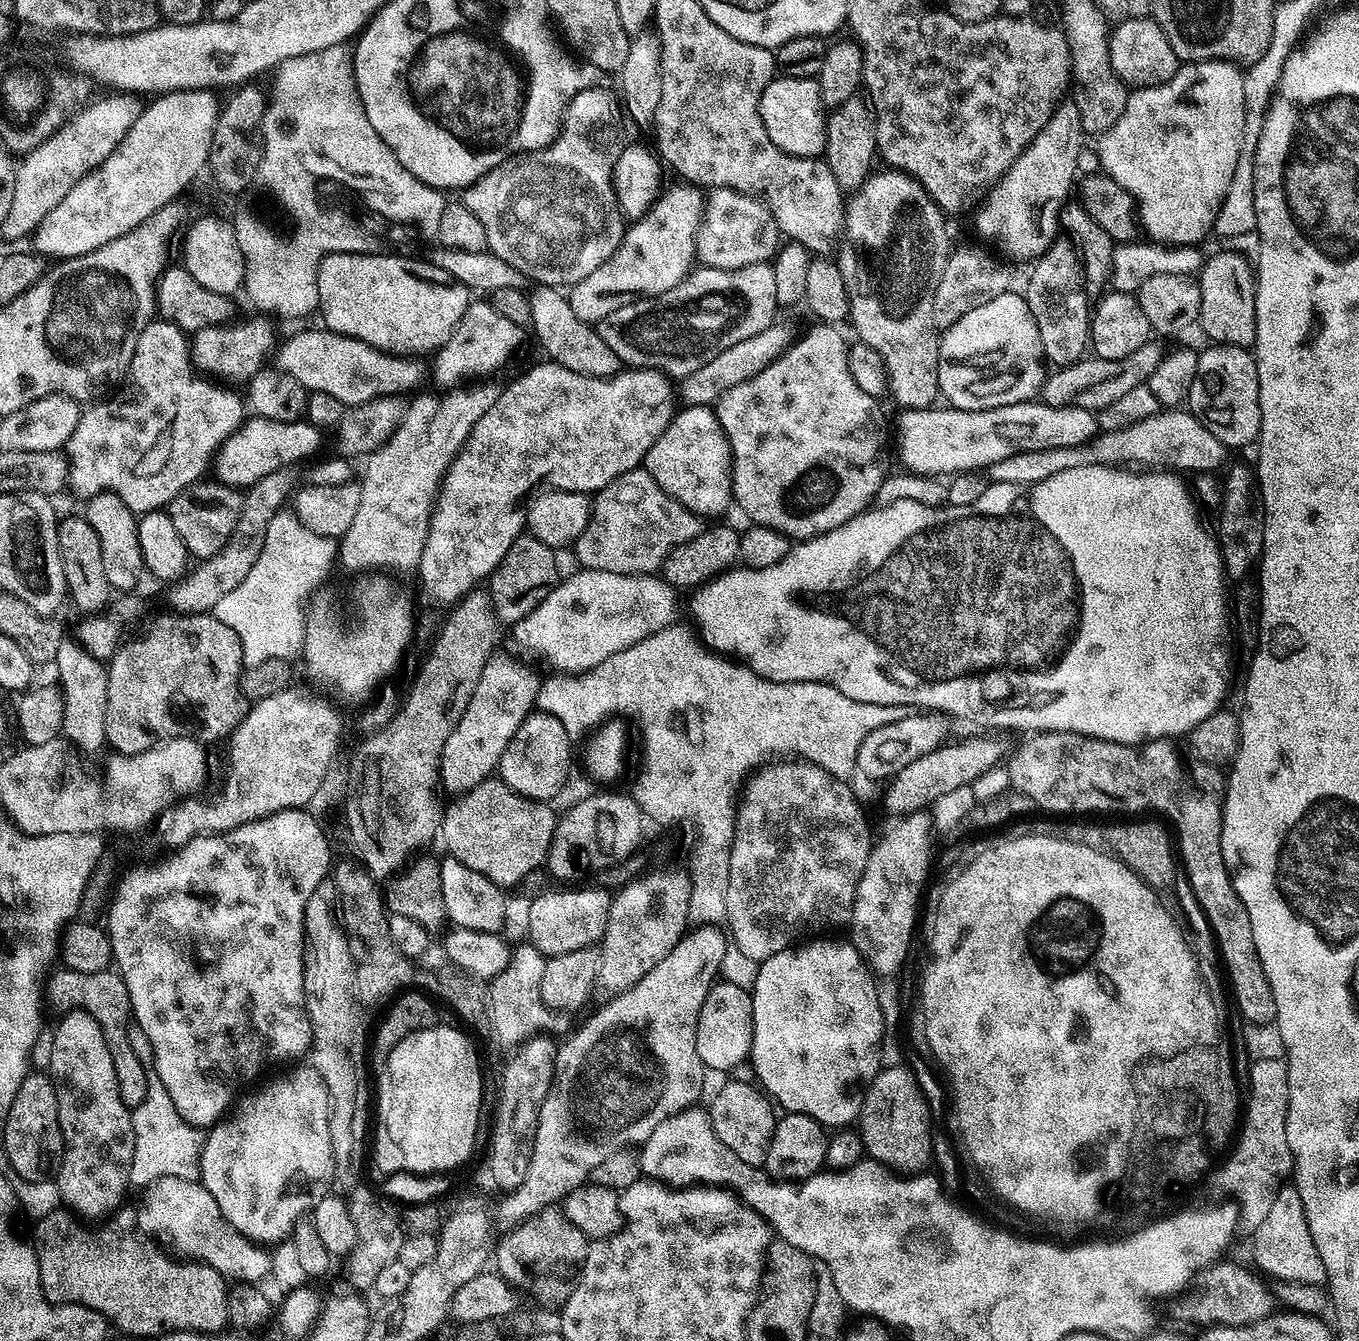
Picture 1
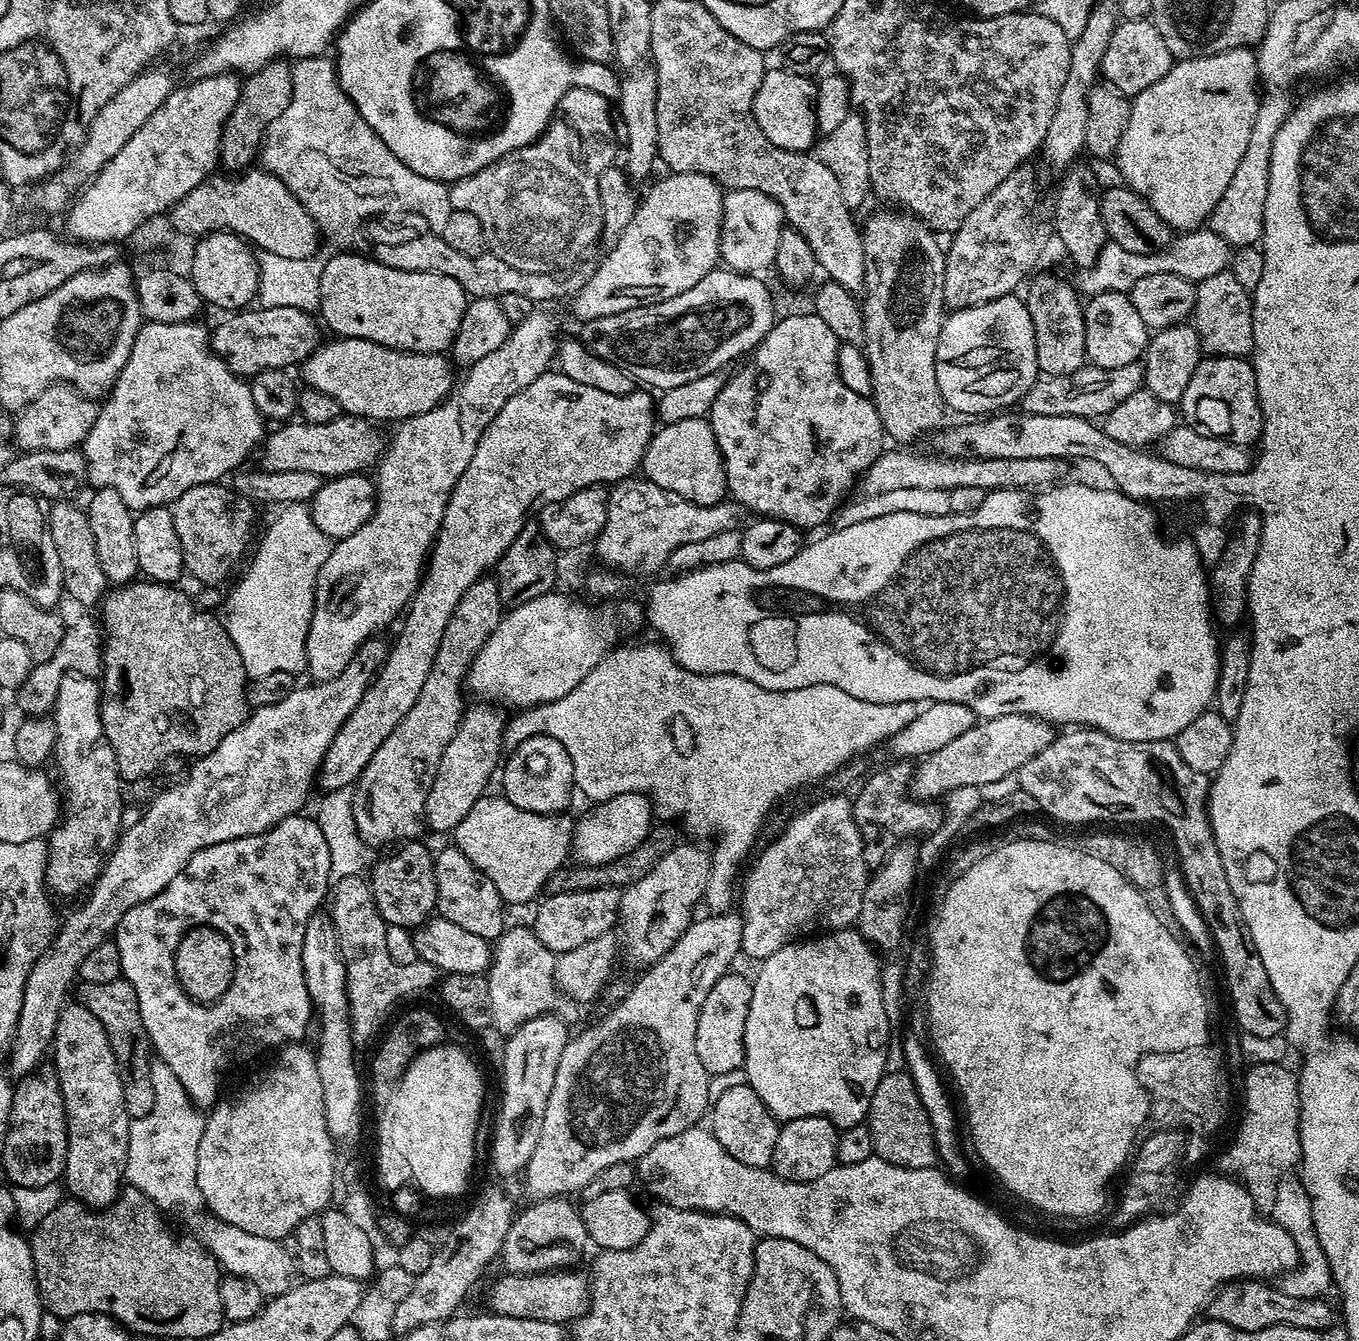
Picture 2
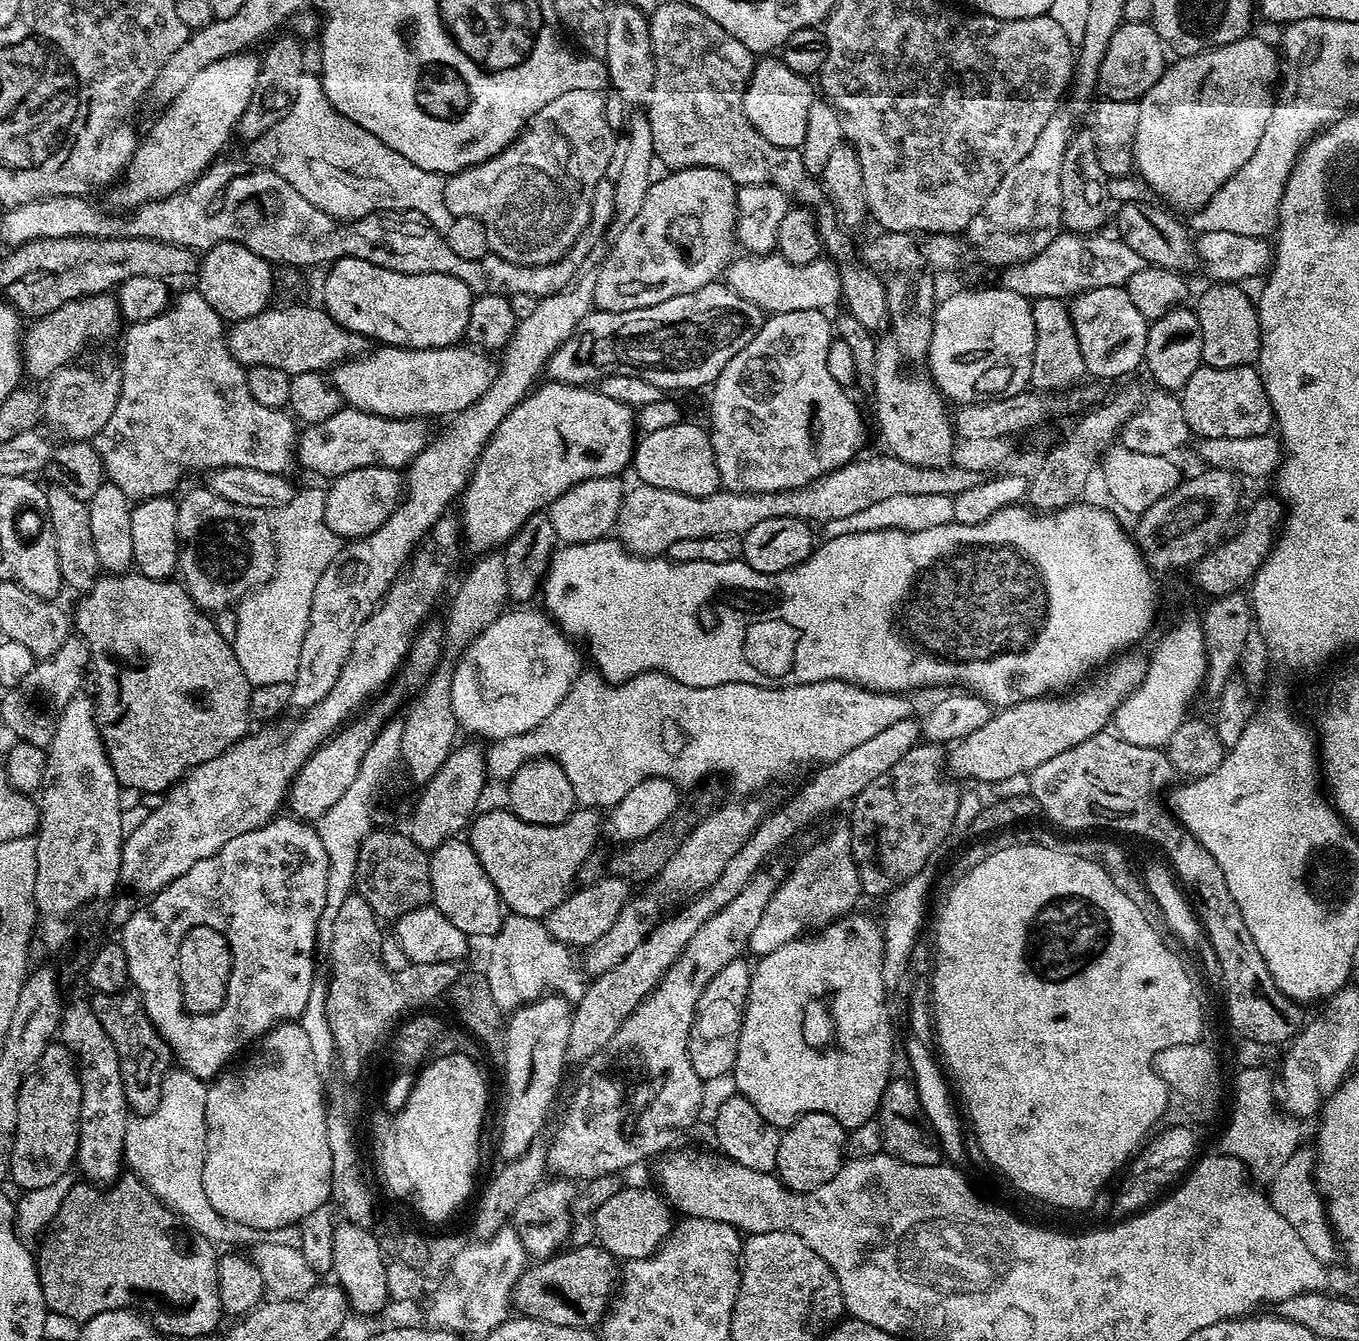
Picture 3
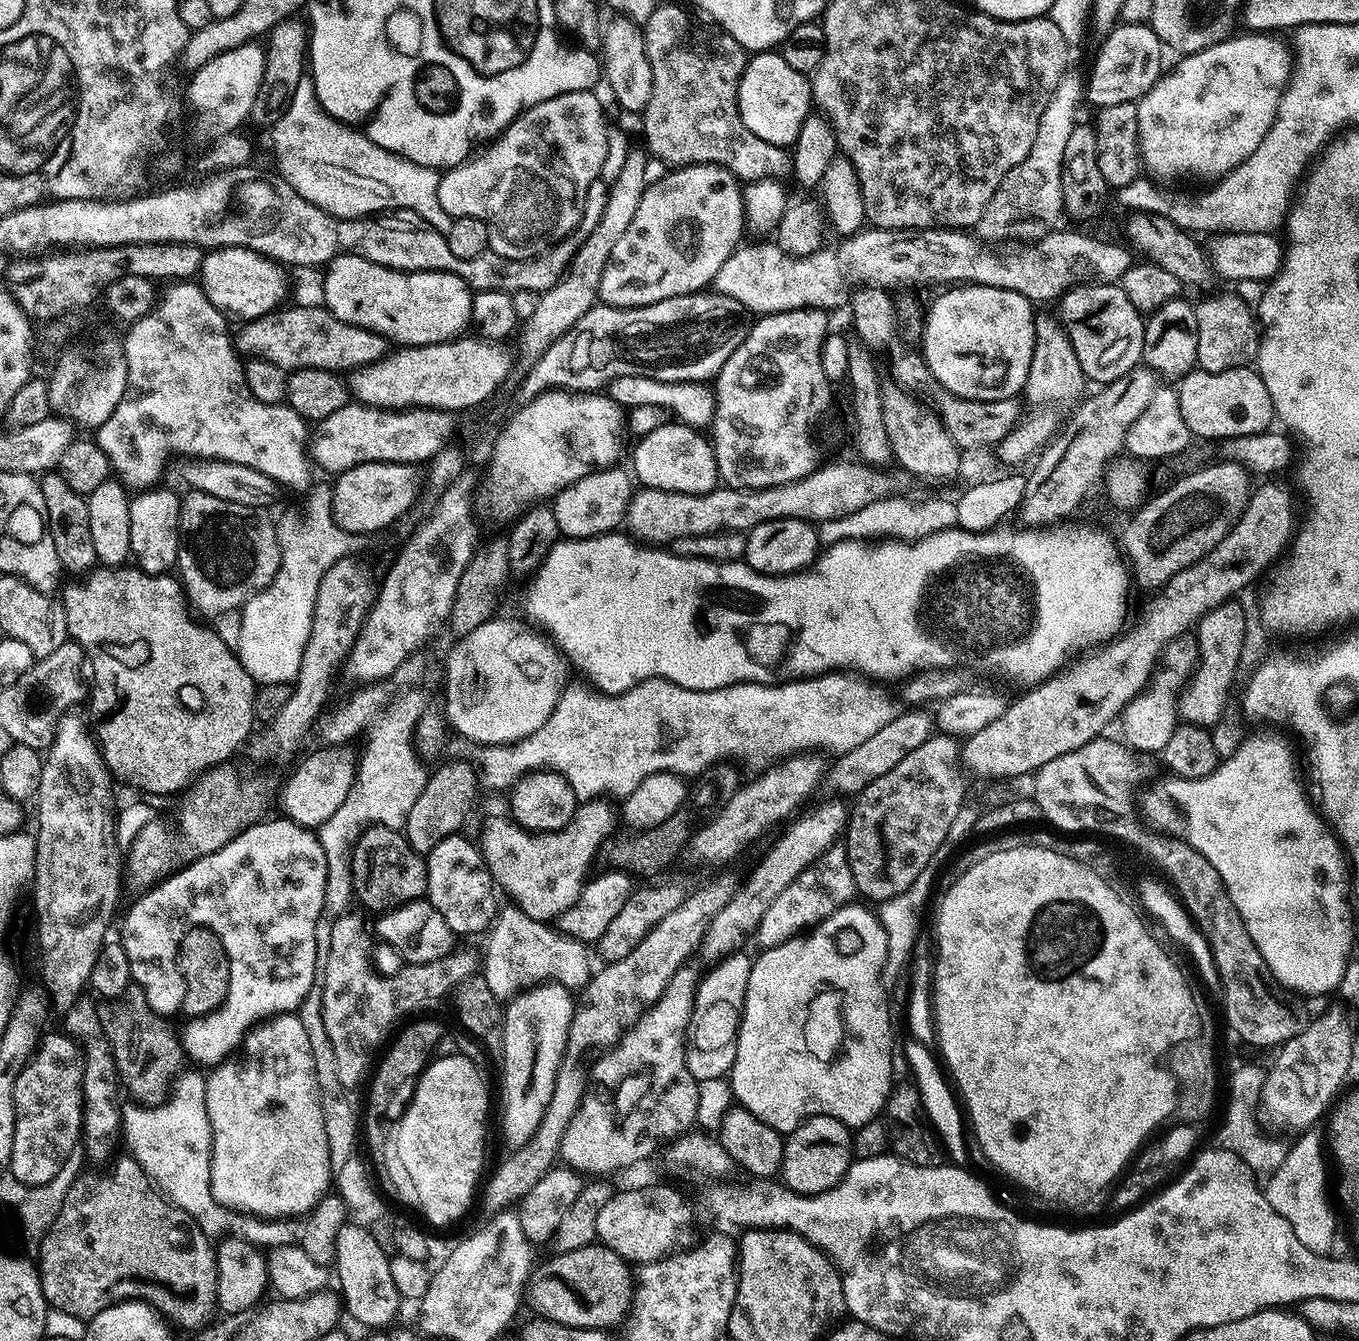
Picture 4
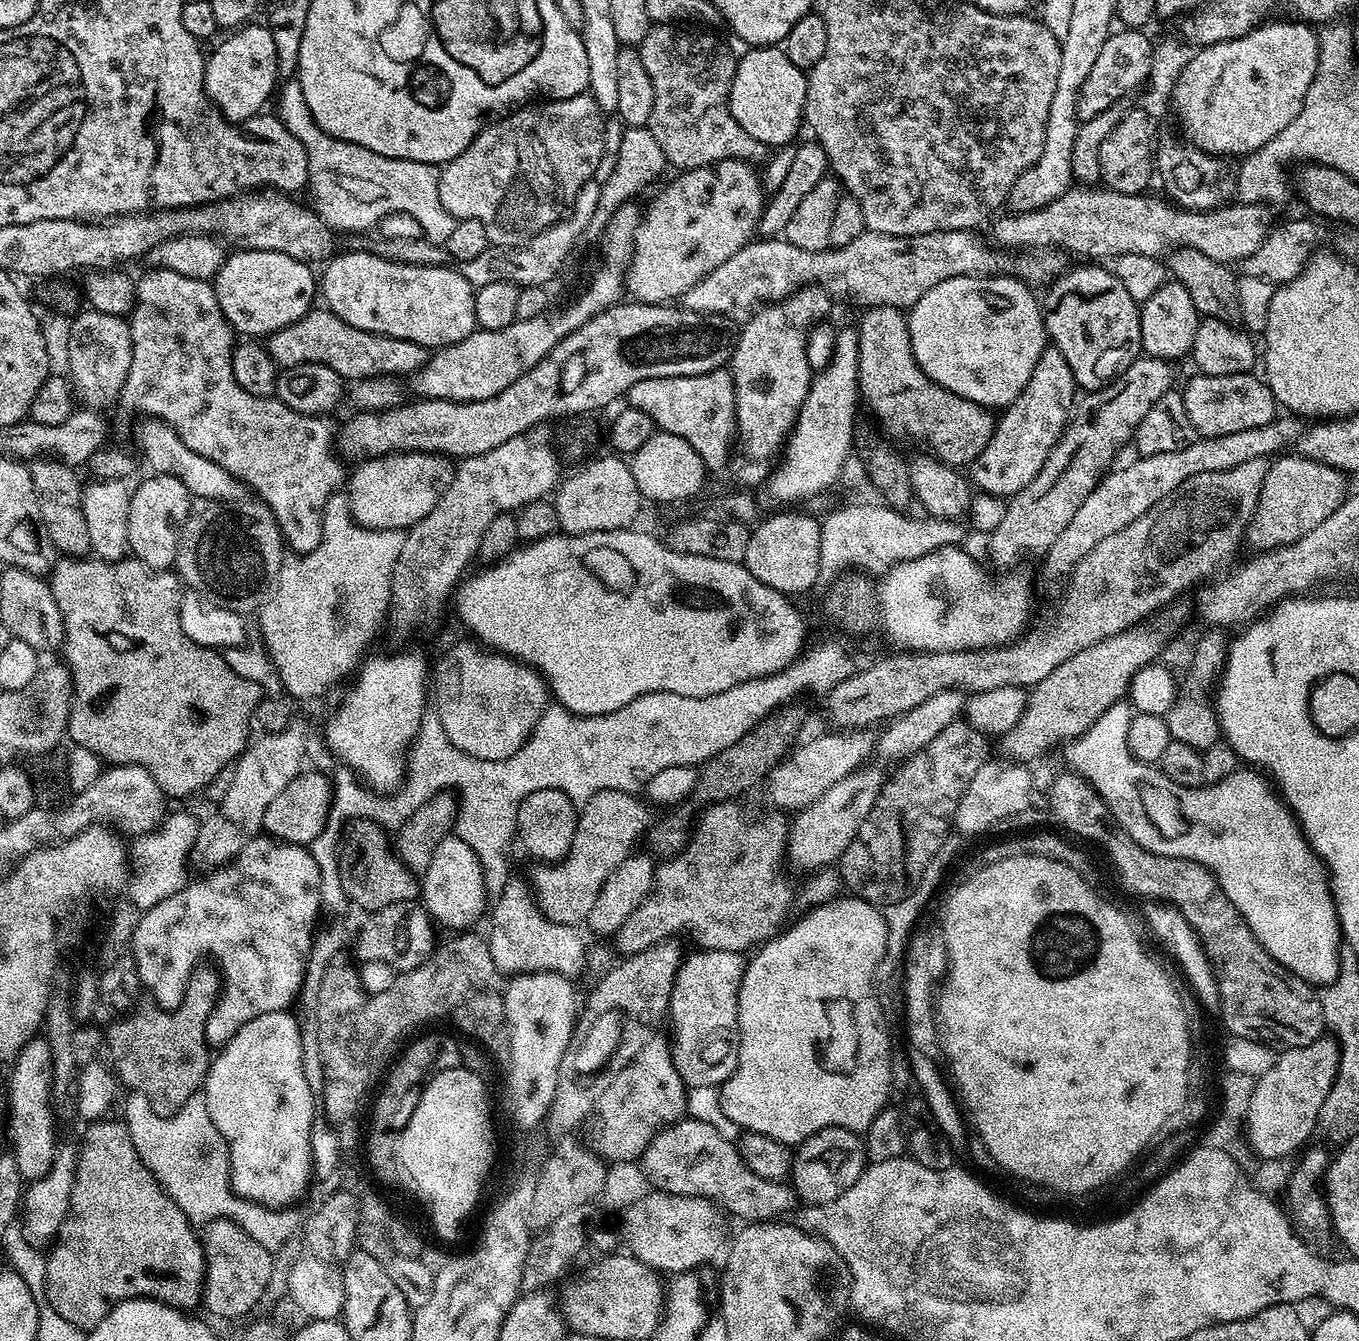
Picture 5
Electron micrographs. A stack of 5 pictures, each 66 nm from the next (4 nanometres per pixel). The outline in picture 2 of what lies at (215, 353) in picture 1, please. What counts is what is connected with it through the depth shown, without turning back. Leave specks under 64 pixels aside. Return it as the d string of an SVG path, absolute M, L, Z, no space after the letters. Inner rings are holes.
M249 306L225 316L228 317L216 329L211 329L212 349L226 362L228 369L241 378L251 378L271 368L288 370L293 367L291 364L303 365L322 340L321 325L309 313L294 306Z

